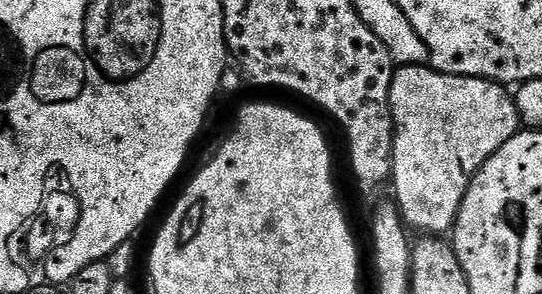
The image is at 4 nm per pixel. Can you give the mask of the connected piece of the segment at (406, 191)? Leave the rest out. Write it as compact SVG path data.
M403 65L396 70L391 86L391 119L395 122L395 134L391 137L391 150L389 152L391 160L390 182L395 183L394 202L397 204L399 213L403 216L404 224L408 228L414 229L416 227L417 230L423 231L419 233L426 233L431 237L446 236L446 231L448 234L454 228L455 218L461 209L461 201L465 197L473 177L481 169L481 165L485 165L485 161L489 161L489 157L493 157L493 153L497 153L497 149L501 149L501 145L505 145L505 141L512 139L521 130L517 105L512 92L504 84L494 83L488 79L478 79L477 77L446 75L436 71L430 65Z

